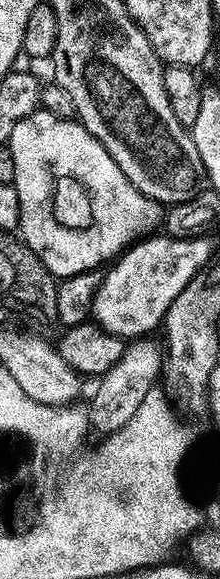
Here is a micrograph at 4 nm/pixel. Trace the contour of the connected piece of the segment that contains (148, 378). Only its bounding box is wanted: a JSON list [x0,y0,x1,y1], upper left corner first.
[88,336,162,436]

